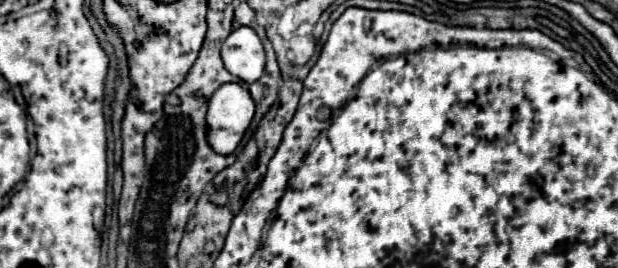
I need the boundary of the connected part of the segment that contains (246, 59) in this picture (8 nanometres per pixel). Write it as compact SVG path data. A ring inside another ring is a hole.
M237 28L221 46L225 68L245 82L255 82L265 70L265 50L253 28Z

